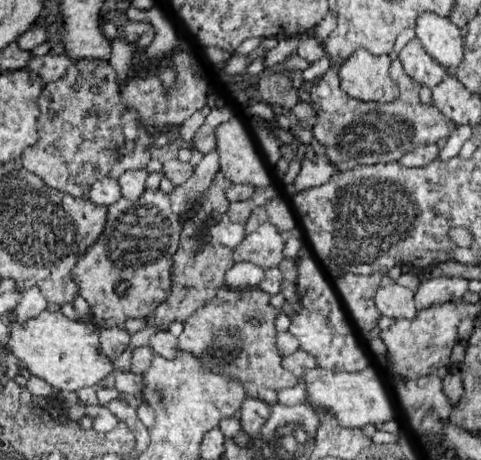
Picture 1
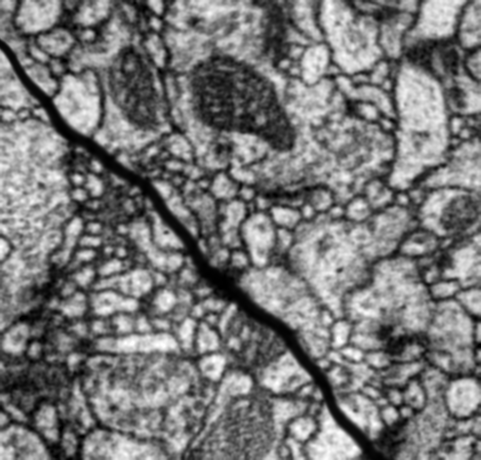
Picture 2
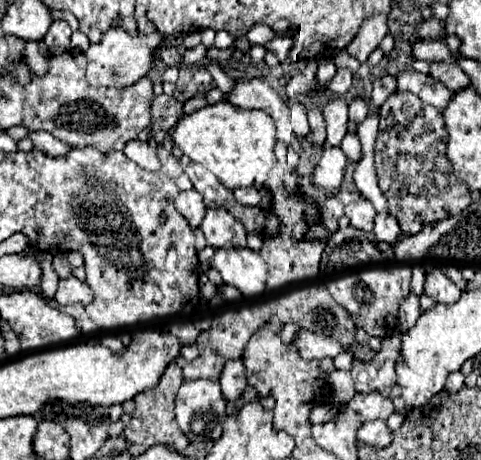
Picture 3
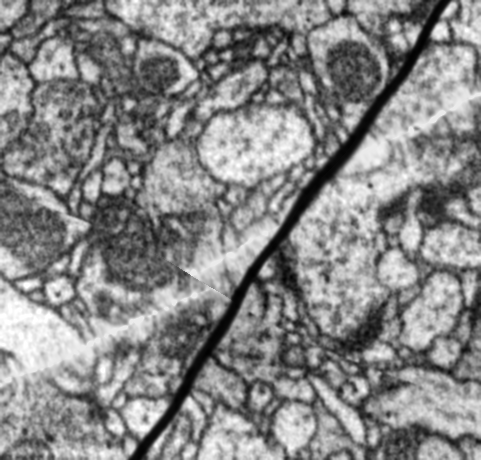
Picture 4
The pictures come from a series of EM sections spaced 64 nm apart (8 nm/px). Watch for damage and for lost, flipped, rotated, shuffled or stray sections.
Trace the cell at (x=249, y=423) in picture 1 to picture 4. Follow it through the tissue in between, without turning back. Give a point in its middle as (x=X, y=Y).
(x=261, y=396)

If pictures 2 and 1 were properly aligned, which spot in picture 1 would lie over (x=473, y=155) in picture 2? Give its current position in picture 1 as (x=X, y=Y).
(x=353, y=444)

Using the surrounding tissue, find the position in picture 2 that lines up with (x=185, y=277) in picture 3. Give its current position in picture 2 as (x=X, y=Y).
(x=276, y=177)

